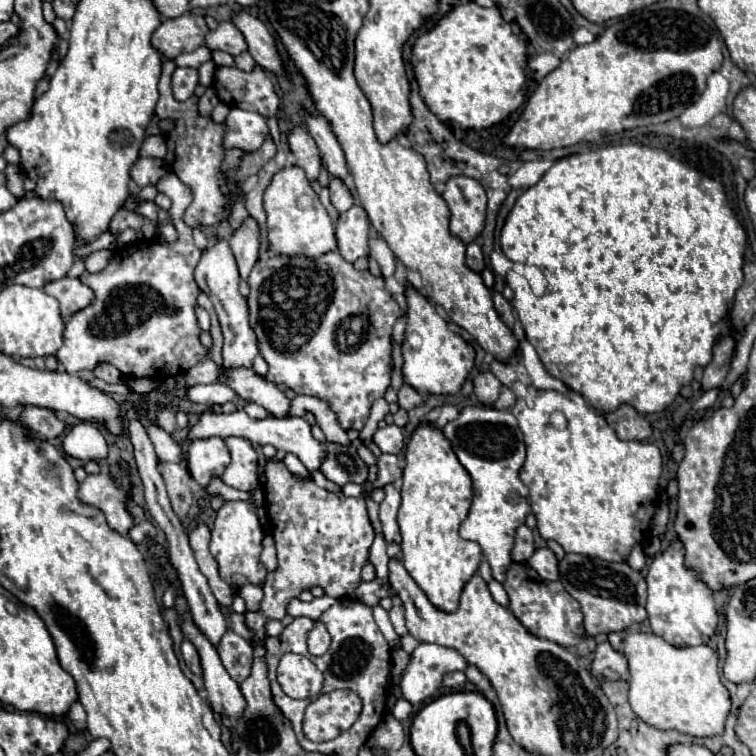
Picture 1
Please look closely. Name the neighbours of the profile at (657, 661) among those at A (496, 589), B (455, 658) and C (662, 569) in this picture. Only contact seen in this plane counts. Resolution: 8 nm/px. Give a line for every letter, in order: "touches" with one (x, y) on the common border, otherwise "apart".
A: apart
B: apart
C: touches (675, 645)

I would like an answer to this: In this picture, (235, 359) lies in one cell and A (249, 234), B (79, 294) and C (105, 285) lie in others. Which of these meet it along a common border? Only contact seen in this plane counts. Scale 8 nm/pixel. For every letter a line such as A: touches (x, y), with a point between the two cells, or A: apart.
A: touches (235, 261)
B: apart
C: touches (198, 263)

